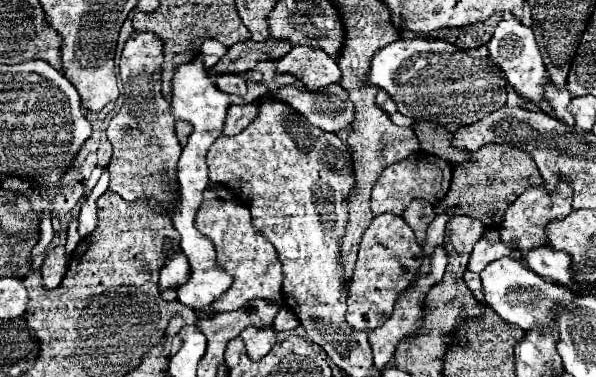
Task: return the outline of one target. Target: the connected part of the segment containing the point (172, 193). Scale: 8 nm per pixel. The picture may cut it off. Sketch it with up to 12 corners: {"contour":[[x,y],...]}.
{"contour":[[132,32],[106,128],[110,190],[172,212],[182,148],[160,40]]}

